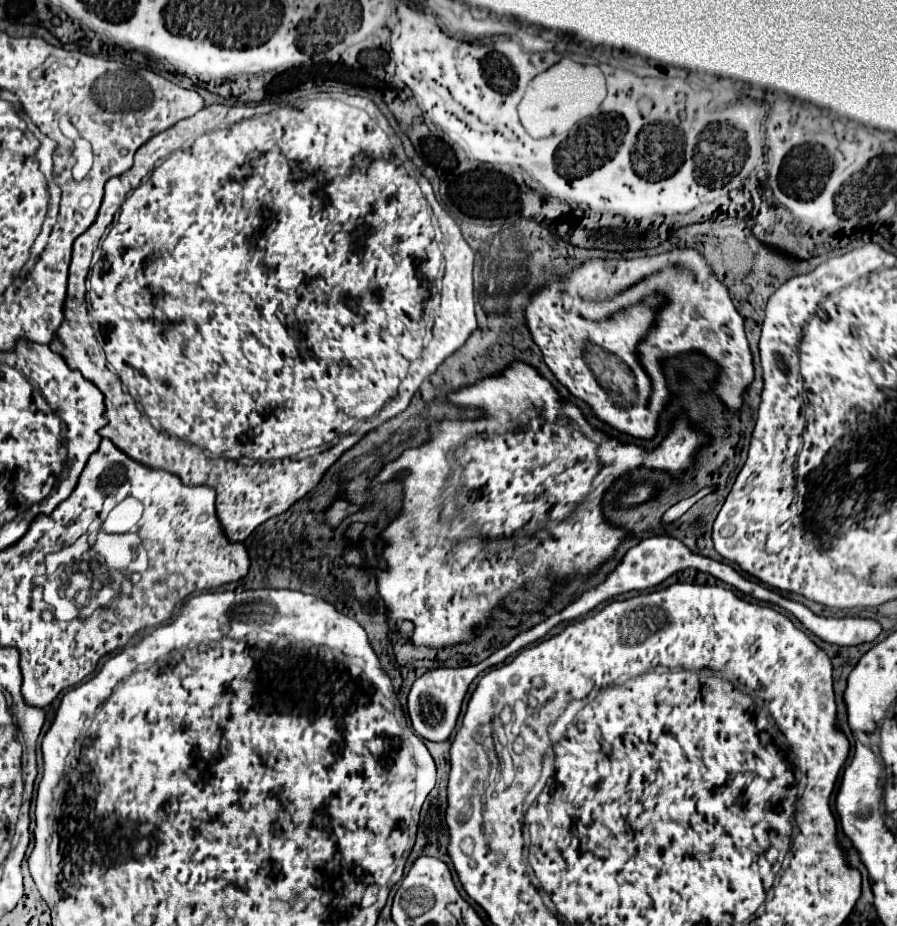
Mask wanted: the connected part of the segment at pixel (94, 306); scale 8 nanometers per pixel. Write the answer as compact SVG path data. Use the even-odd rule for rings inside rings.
M319 92L317 98L300 97L287 103L267 101L264 99L258 105L247 104L245 107L215 104L206 107L200 115L182 119L164 133L154 135L150 143L144 143L136 151L134 165L126 173L126 177L114 177L110 183L106 183L106 195L96 223L74 241L68 293L64 303L64 321L56 331L56 347L52 347L68 361L72 369L78 369L86 379L90 379L104 391L108 425L102 427L102 437L116 443L116 447L124 451L130 459L146 467L166 469L178 475L184 485L214 487L216 515L220 519L222 531L228 535L230 541L244 541L258 525L262 525L270 517L284 513L310 489L314 489L326 469L336 463L336 459L344 451L348 451L368 431L402 413L410 405L410 399L420 387L420 383L430 373L434 373L434 365L440 365L446 357L456 353L476 329L475 292L472 285L472 267L476 263L476 253L470 249L470 245L460 233L458 223L462 219L448 215L450 213L436 199L428 179L410 159L400 161L399 156L394 155L395 152L404 150L402 142L374 101L346 92ZM101 239L102 253L92 267L90 289L86 291L84 283L90 271L92 253ZM438 249L444 251L446 259L442 274L438 274L442 261L442 253ZM96 339L100 343L104 341L104 351L114 365L114 371L106 363L106 357L102 355L102 345Z

